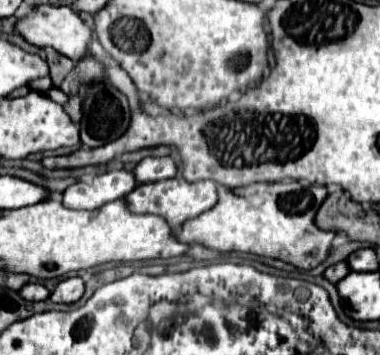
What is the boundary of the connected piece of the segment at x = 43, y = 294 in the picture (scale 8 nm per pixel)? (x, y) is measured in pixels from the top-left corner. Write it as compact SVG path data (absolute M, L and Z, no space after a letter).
M25 284L19 294L29 302L37 302L37 300L47 300L49 298L49 290L45 286L41 286L41 284Z

